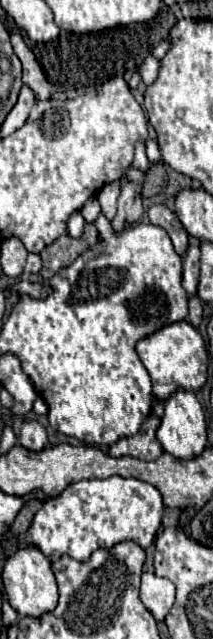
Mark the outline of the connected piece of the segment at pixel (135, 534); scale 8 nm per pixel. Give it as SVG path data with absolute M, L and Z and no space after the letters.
M111 476L105 480L81 480L69 484L59 496L49 498L41 510L33 516L29 530L25 532L25 546L33 546L45 554L49 562L55 562L61 556L71 556L79 562L89 562L91 554L99 548L113 548L119 542L133 540L141 548L149 548L155 538L155 532L163 518L163 500L155 486L137 478Z

